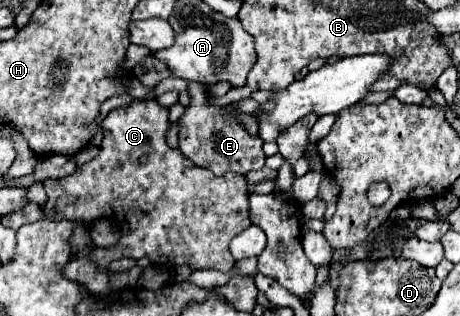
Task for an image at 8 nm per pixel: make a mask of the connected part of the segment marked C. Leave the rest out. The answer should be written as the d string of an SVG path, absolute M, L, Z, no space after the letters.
M155 99L131 101L125 107L113 109L101 123L105 133L99 155L75 169L73 175L63 179L45 179L47 203L45 213L53 219L71 219L91 223L97 217L113 221L121 231L119 245L111 249L93 251L97 265L109 267L111 261L123 257L141 259L149 257L157 265L179 267L191 265L193 269L217 269L231 271L235 265L233 255L229 253L229 241L251 225L249 221L249 195L247 181L243 175L223 175L215 177L211 171L205 171L189 159L185 159L177 149L171 149L165 143L165 133L169 129L169 111L161 107Z

